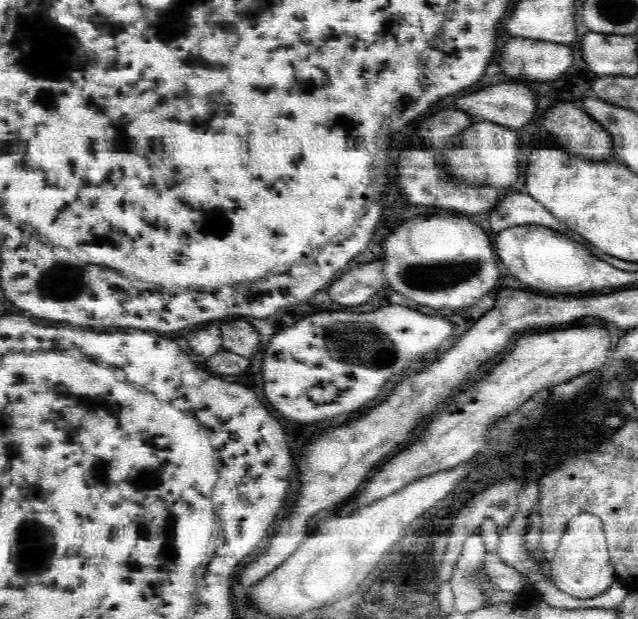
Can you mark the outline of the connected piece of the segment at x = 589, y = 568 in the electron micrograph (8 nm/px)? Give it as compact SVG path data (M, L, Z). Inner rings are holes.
M583 512L572 517L564 531L559 549L548 560L548 564L550 565L550 579L554 586L564 591L566 595L579 599L601 595L617 579L614 567L609 561L603 523L592 513Z

